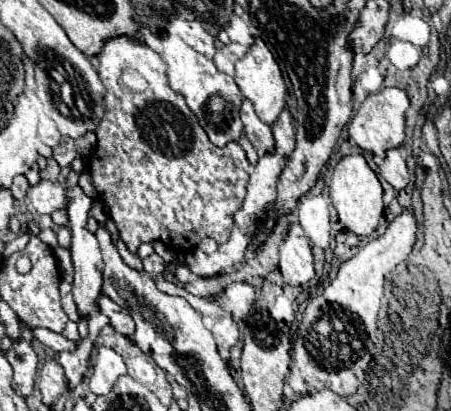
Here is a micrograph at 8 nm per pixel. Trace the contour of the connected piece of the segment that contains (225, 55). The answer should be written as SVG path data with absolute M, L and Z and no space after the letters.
M229 43L229 45L221 47L221 49L217 49L213 61L215 61L215 65L217 65L219 71L223 71L223 73L227 73L227 75L233 75L233 71L235 71L235 69L233 69L233 67L235 67L235 61L237 61L239 57L243 57L245 53L247 53L247 47L239 45L239 43Z

